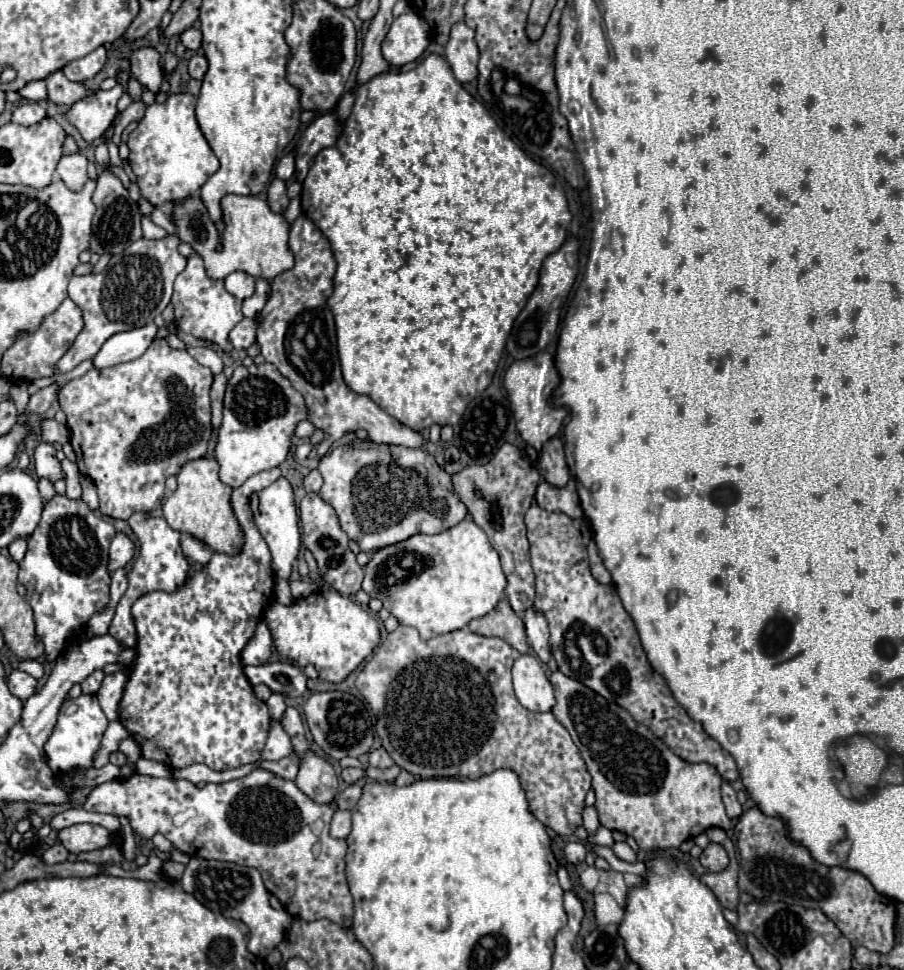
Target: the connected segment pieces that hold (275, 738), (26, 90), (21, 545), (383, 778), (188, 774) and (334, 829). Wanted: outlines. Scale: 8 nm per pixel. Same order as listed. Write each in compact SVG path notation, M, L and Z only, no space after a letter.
M271 722L269 738L267 738L267 744L265 744L263 752L261 752L259 762L263 762L263 760L281 760L291 752L293 752L291 738L287 738L287 732L283 730L281 722Z
M35 80L29 82L27 86L23 86L19 90L21 98L27 98L31 102L39 102L39 100L47 100L47 88L45 88L45 80Z
M15 540L15 542L9 546L9 554L11 554L11 558L13 558L15 562L21 562L23 556L25 556L25 552L27 552L27 542L25 542L25 540Z
M367 768L365 774L371 778L371 780L377 780L377 782L393 782L395 776L401 772L401 768L395 768L395 770L379 770L379 768Z
M259 762L255 764L249 764L249 766L241 766L241 768L235 768L235 770L225 770L225 772L215 772L215 770L209 770L207 766L203 764L191 764L187 768L181 768L181 770L171 770L173 776L177 780L189 780L191 784L199 784L199 782L229 782L229 780L235 780L235 778L243 778L247 772L255 770Z
M337 810L331 820L331 836L333 838L347 838L349 832L351 832L351 812Z

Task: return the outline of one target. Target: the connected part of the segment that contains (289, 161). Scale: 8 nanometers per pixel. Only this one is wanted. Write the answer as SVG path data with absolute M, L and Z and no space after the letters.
M293 154L283 156L277 166L275 166L275 176L281 180L289 180L295 174L295 162L293 162Z

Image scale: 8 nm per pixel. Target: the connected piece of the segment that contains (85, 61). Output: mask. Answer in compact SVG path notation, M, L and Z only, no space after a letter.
M99 46L97 50L93 50L85 58L67 64L63 68L63 74L73 82L83 82L83 80L89 80L89 78L97 76L103 70L105 62L107 62L107 52L105 52L103 46Z

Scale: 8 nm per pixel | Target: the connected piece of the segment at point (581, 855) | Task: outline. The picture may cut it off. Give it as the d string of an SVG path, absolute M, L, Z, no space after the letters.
M569 842L569 844L565 846L565 858L567 858L571 864L575 864L575 866L579 866L581 862L585 862L585 854L587 854L587 848L585 848L585 844L581 844L581 842Z

